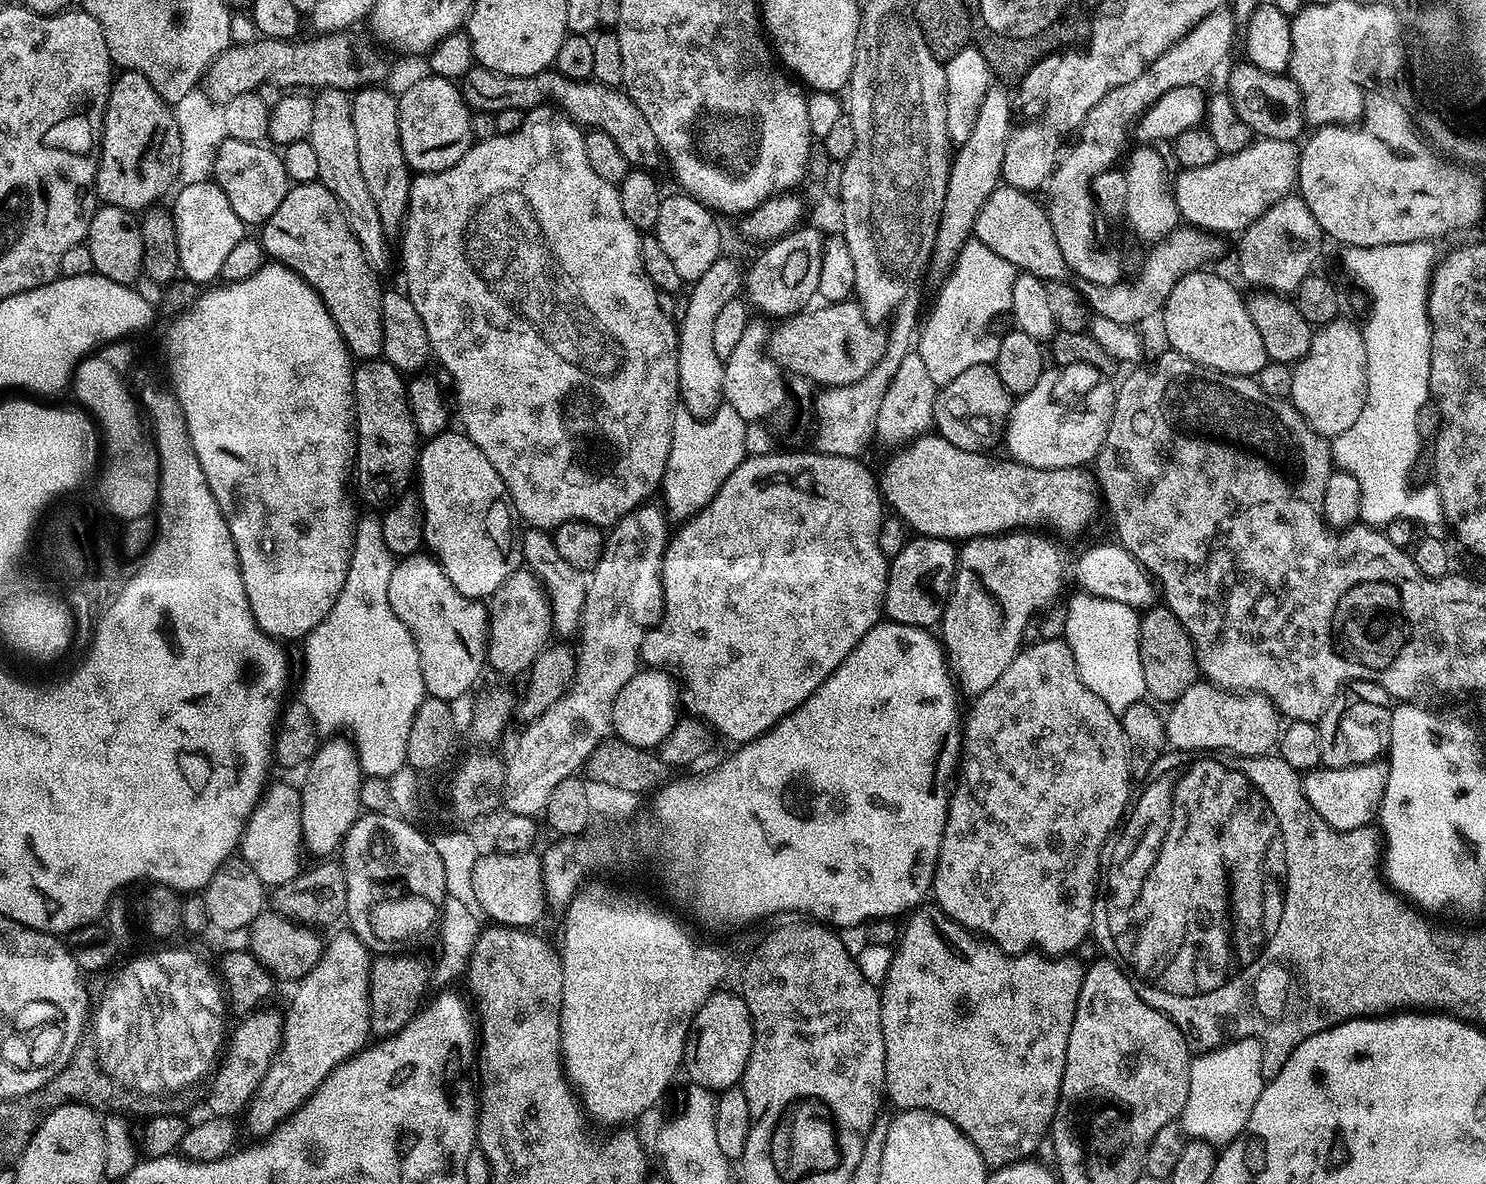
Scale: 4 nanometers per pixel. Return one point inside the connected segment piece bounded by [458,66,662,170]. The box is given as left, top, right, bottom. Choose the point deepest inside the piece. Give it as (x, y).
(607, 109)

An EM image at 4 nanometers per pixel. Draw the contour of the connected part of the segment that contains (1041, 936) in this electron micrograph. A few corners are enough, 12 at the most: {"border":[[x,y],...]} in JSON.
{"border":[[1072,646],[962,720],[934,903],[1075,953],[1130,803]]}

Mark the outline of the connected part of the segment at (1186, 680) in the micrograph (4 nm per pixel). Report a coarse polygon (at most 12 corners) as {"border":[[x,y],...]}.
{"border":[[1167,605],[1141,615],[1145,693],[1171,704],[1199,679],[1196,648]]}

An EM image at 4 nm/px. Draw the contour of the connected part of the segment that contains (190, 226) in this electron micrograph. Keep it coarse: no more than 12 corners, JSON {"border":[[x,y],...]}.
{"border":[[211,179],[170,211],[180,272],[211,285],[246,225]]}

